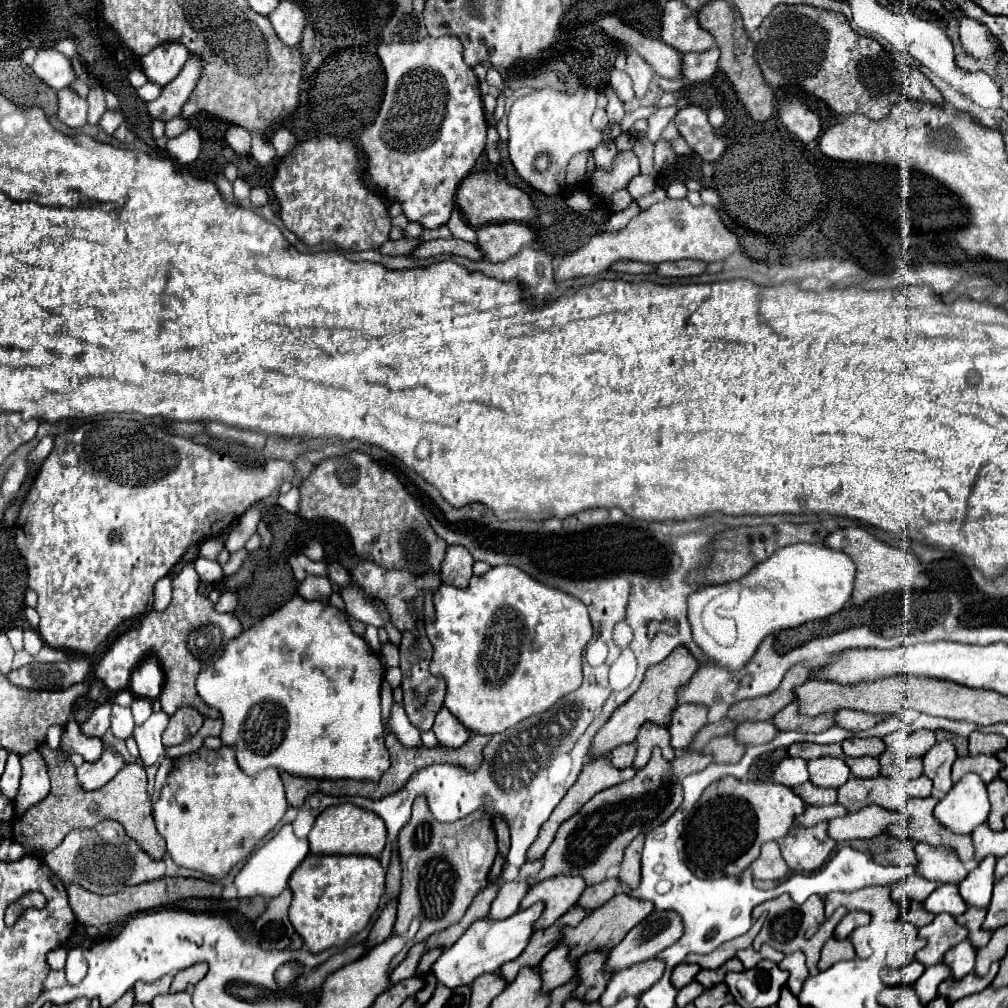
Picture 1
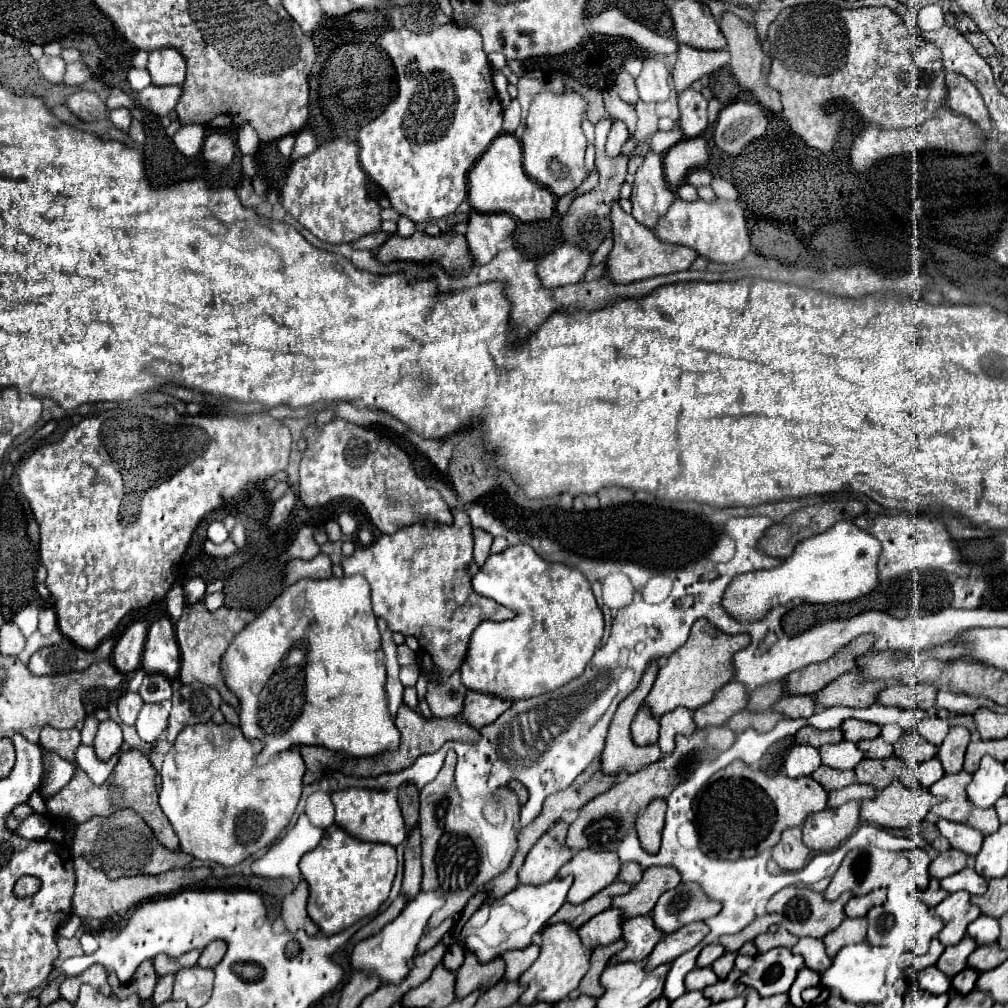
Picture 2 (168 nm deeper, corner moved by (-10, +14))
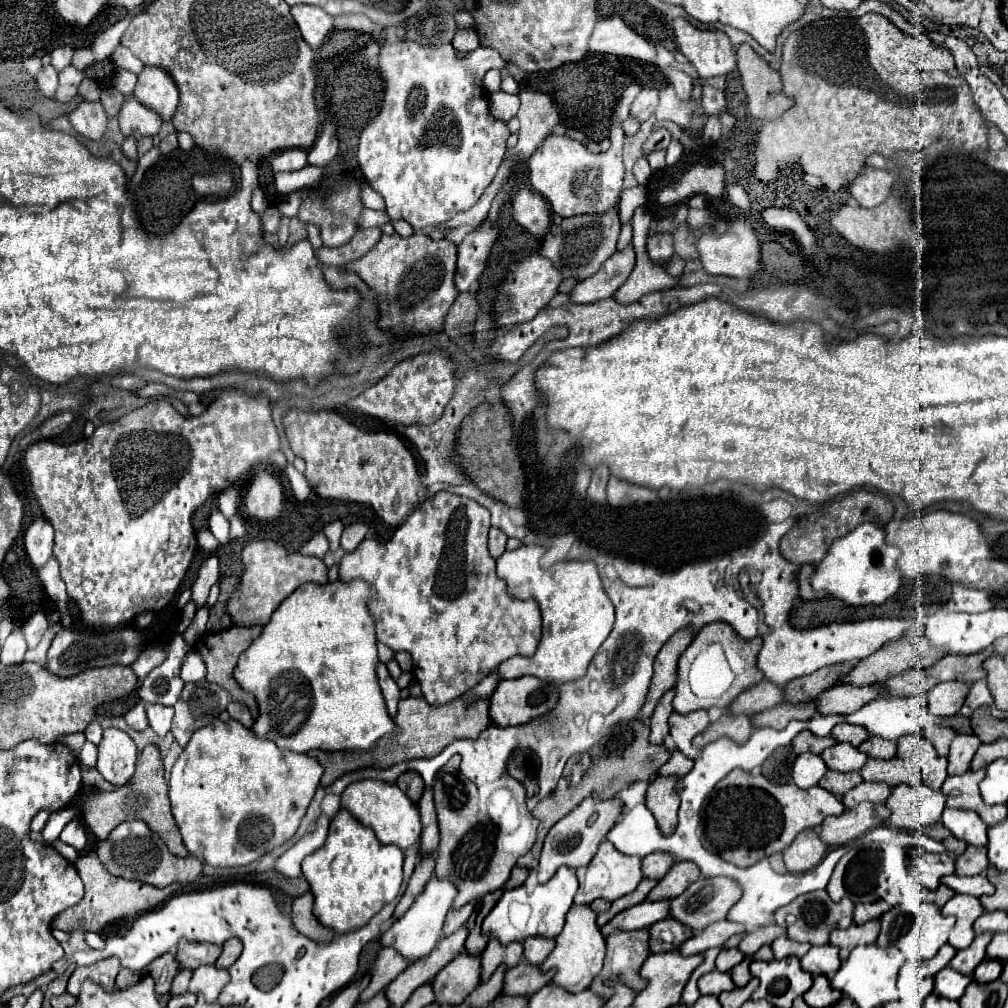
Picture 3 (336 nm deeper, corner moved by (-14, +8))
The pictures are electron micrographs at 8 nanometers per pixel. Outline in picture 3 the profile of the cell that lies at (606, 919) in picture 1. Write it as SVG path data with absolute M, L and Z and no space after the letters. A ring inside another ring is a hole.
M676 862L666 876L650 890L648 894L648 902L656 902L656 900L672 900L678 894L682 894L692 882L696 882L700 878L698 868L692 862Z

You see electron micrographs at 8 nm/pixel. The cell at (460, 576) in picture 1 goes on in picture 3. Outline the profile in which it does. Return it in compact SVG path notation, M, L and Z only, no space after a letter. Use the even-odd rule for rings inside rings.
M490 528L490 534L488 534L488 550L490 550L490 556L492 558L498 558L502 552L504 552L504 546L506 546L506 534L498 528Z

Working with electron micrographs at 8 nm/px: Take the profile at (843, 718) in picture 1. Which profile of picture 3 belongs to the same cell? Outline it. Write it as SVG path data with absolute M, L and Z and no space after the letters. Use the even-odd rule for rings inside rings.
M942 682L942 684L934 686L928 692L930 714L934 714L934 716L952 716L952 714L958 714L960 706L962 706L962 698L966 698L966 684L962 684L962 682Z

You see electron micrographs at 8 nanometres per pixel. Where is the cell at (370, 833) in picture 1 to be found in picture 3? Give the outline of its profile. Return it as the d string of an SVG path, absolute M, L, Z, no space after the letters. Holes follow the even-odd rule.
M374 780L352 782L340 796L340 808L350 810L350 814L362 826L372 828L376 838L382 844L394 844L400 850L408 850L420 838L422 824L420 824L420 818L418 818L418 806L414 802L410 802L410 798L394 784L374 782Z

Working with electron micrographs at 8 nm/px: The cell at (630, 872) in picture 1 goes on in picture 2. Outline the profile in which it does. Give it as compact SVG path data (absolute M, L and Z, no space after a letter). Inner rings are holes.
M658 798L652 800L636 820L636 830L642 842L642 848L650 854L656 854L660 848L660 836L664 828L664 816L666 816L666 800Z

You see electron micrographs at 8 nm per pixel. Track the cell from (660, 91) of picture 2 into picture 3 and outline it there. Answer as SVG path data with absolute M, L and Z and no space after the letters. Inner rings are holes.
M644 86L640 94L636 96L636 100L632 102L630 114L634 114L638 120L648 120L654 114L658 102L660 102L658 90L654 86Z

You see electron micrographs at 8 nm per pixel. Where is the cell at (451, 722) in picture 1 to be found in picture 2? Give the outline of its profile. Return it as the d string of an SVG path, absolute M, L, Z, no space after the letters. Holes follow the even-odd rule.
M468 692L462 716L466 722L474 724L474 728L482 728L486 724L492 724L512 704L514 702L510 700L498 700L498 696L482 696L482 692Z

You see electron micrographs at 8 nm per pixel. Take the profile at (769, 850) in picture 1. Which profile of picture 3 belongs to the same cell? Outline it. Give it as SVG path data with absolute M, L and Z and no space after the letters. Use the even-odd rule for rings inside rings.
M818 828L804 830L784 850L784 864L788 872L812 870L828 852L828 846L818 838Z

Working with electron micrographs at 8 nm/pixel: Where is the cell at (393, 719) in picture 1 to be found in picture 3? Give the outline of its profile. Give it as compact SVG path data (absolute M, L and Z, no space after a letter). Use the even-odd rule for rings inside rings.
M438 492L434 498L426 500L420 508L416 508L408 520L396 528L396 532L392 534L390 540L386 542L378 542L372 538L362 540L354 552L346 552L342 562L340 562L340 578L344 582L360 578L372 584L378 604L370 604L370 610L374 612L378 626L376 626L376 634L378 640L386 646L390 646L392 650L406 650L412 654L412 664L414 664L414 676L421 686L424 698L428 700L430 706L442 706L448 704L450 700L462 696L466 690L470 690L472 686L476 686L482 678L486 678L500 662L512 658L512 656L532 656L538 648L540 642L540 610L538 604L534 600L514 600L506 594L506 586L500 582L500 578L496 576L496 560L490 558L488 554L488 528L490 528L490 512L486 508L482 508L478 502L464 498L464 496L456 496L450 492Z

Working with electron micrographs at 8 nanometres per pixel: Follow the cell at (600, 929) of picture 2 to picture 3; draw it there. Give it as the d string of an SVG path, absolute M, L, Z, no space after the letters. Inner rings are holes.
M660 900L660 902L642 902L638 906L632 906L624 912L620 912L618 916L614 916L606 926L602 926L602 936L610 936L616 930L640 930L640 928L648 928L650 924L664 920L668 916L668 900Z

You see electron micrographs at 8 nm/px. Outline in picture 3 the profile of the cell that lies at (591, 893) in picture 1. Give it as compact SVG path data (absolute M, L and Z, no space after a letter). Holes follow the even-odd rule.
M648 854L646 858L642 858L642 876L650 880L660 880L672 864L674 860L666 858L666 854Z

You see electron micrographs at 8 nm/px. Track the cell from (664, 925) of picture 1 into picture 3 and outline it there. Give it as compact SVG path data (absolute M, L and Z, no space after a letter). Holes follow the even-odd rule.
M700 878L670 900L670 916L700 932L708 924L724 920L738 898L740 890L728 878Z

